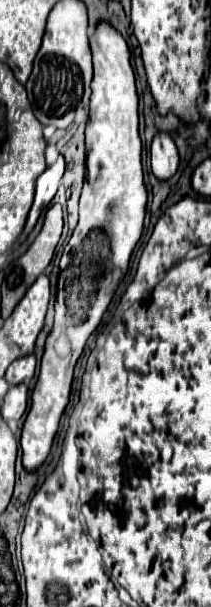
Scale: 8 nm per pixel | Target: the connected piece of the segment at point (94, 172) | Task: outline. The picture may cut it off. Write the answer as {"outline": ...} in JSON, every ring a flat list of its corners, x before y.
{"outline":[[100,22,96,26,94,38,90,40,92,60,94,60,94,80,92,80,92,98,90,98,90,120,86,126,86,178,80,196,80,222,64,248,60,258,60,278,58,278,58,294,56,294,56,318,54,328,46,338,44,356,40,362,38,382,32,390,32,406,26,416,22,428,22,466,26,472,38,470,52,450,54,436,60,426,62,412,70,398,72,374,76,362,84,350,88,336,98,328,114,290,118,288,122,276,128,270,128,262,136,242,142,236,144,228,144,212,146,212,146,184,140,160,140,134,138,134,138,94,136,94,136,78,130,66,130,50,120,32,116,32,108,22]]}

